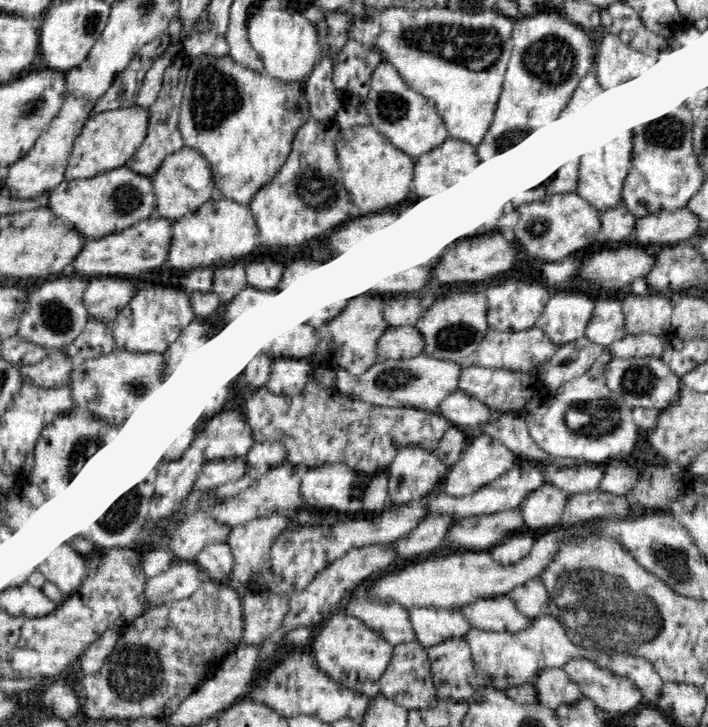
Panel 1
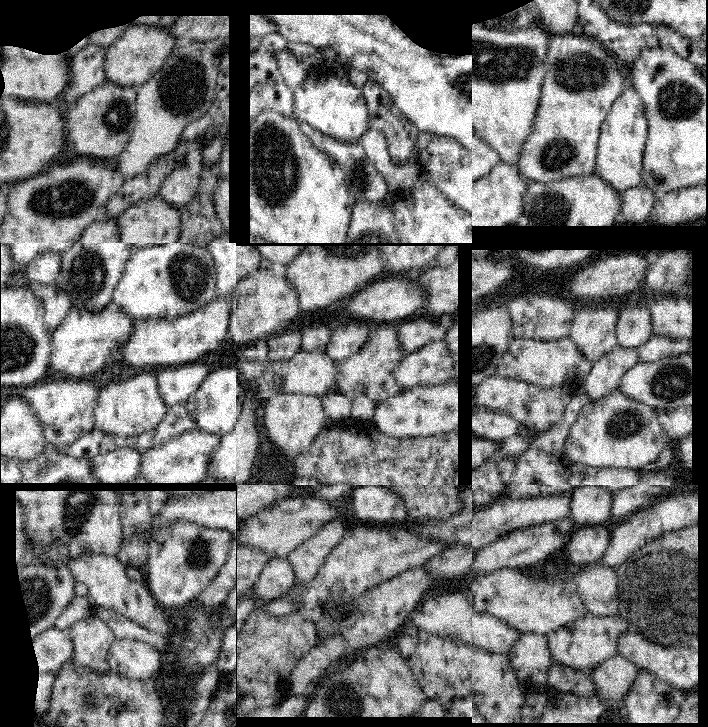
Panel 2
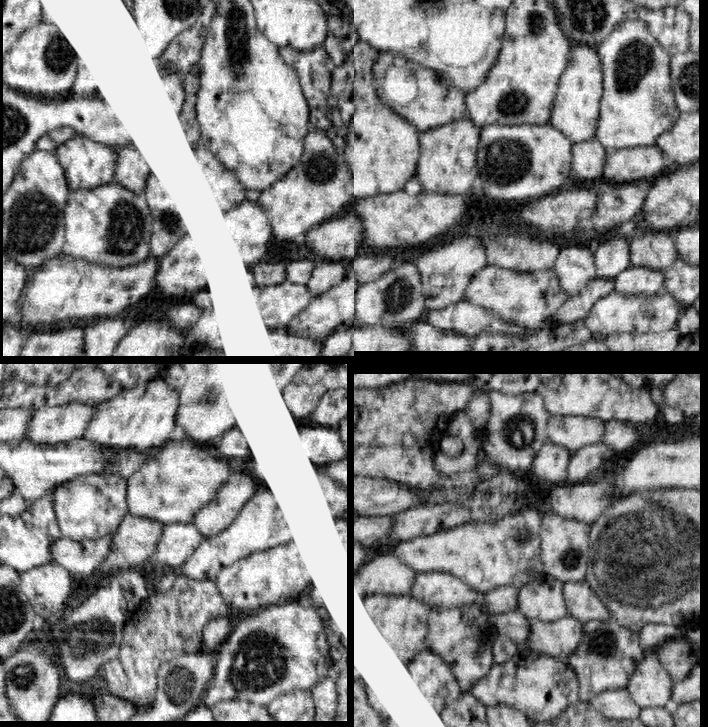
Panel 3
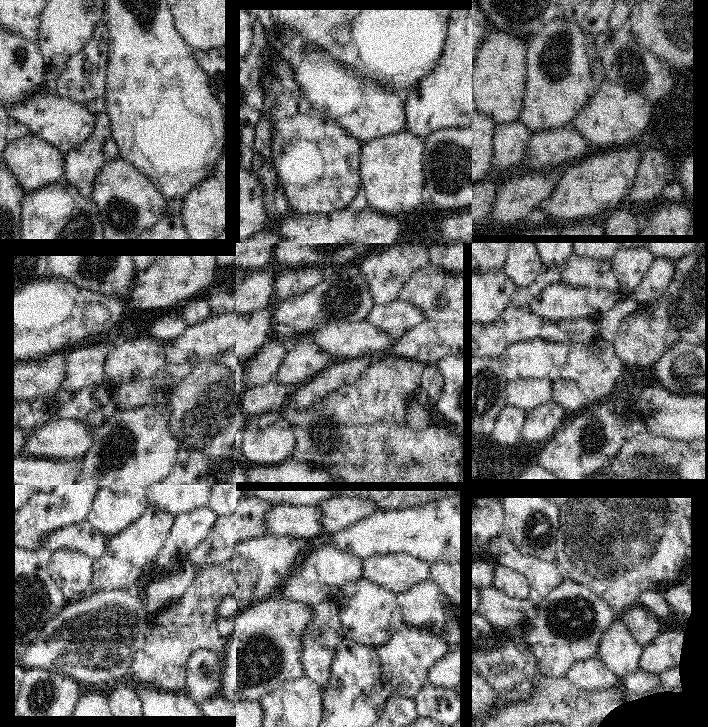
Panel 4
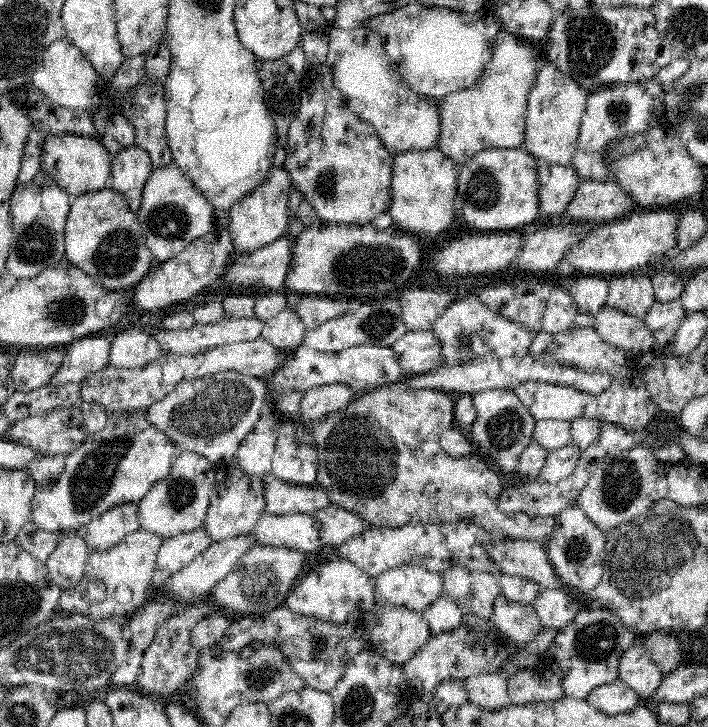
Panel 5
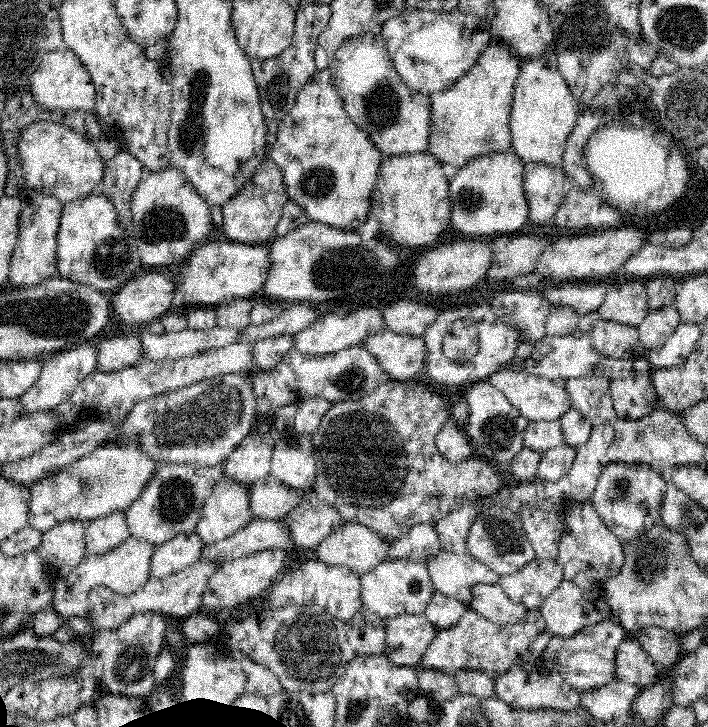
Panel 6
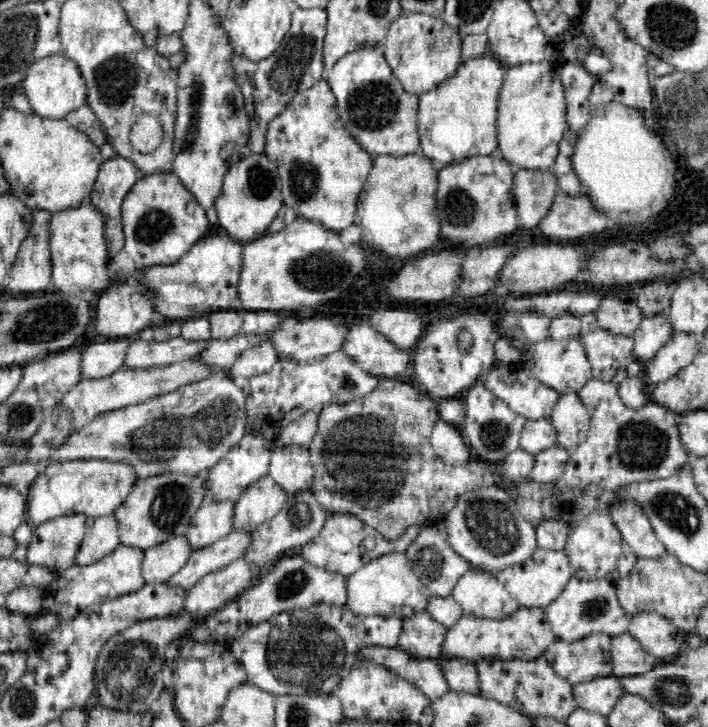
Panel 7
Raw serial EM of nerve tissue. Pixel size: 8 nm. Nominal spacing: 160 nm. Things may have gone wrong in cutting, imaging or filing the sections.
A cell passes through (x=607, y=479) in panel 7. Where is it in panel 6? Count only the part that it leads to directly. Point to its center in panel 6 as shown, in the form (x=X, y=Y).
(x=661, y=440)

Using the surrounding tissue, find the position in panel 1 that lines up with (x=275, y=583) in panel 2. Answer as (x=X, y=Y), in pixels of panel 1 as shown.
(x=201, y=564)

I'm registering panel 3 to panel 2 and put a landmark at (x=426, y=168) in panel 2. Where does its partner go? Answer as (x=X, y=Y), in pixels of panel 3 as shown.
(x=380, y=80)

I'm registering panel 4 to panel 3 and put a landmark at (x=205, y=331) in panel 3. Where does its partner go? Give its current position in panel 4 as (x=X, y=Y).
(x=202, y=335)

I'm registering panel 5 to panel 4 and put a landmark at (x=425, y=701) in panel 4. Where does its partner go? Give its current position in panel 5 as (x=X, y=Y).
(x=440, y=720)

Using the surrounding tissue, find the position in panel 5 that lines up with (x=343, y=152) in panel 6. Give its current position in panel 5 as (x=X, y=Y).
(x=343, y=152)

